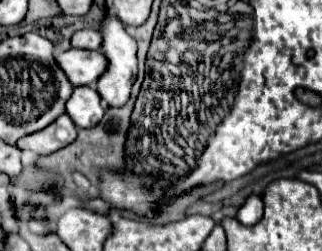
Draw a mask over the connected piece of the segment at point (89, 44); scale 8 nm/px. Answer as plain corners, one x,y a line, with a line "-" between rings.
77,30
71,36
71,46
73,48
83,48
83,50
99,50
101,48
101,34
97,30

